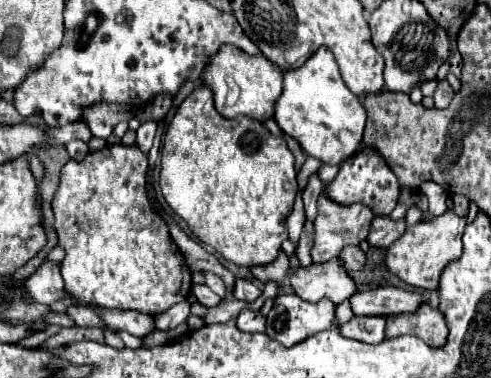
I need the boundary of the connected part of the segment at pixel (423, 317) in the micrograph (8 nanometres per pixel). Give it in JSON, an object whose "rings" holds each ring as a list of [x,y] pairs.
{"rings":[[[422,303],[416,313],[400,313],[396,317],[388,317],[388,333],[386,337],[398,335],[416,335],[430,347],[442,347],[448,337],[448,327],[440,309],[430,303]]]}

